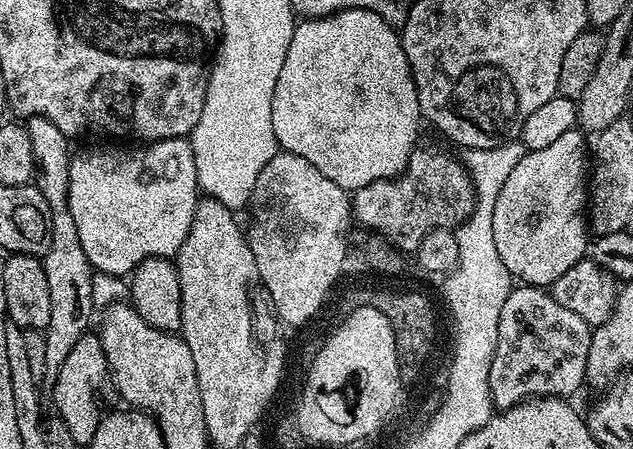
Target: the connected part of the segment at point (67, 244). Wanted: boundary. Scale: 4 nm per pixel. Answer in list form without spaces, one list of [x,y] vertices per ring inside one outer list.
[[[45,117],[27,118],[26,128],[30,135],[30,148],[34,151],[34,184],[38,191],[42,191],[42,199],[46,199],[52,216],[50,247],[42,258],[46,284],[50,286],[50,323],[42,330],[46,339],[43,380],[51,383],[55,381],[62,363],[66,363],[66,355],[70,355],[74,343],[78,343],[78,339],[82,339],[82,335],[89,332],[91,325],[88,324],[92,321],[92,312],[97,308],[92,294],[94,270],[86,259],[86,251],[82,251],[78,227],[68,210],[70,167],[74,156],[73,150],[68,150],[70,138],[58,131],[58,127],[54,127],[54,123],[50,123],[50,119]]]

